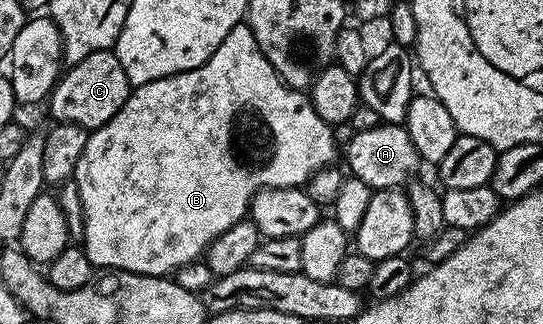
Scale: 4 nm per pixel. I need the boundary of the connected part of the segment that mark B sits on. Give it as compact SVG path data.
M249 24L232 27L232 31L228 31L228 39L216 47L214 54L203 65L137 86L124 107L120 107L120 111L116 111L108 123L87 136L84 155L80 155L80 163L76 163L72 179L80 187L80 199L84 202L84 239L81 244L88 259L94 266L106 271L143 273L149 277L164 277L197 262L219 235L247 216L250 200L258 194L259 189L302 187L319 169L333 166L336 161L334 156L340 153L340 145L334 142L334 133L331 125L316 115L313 100L305 92L290 88L278 77L272 63L268 63L260 51Z

